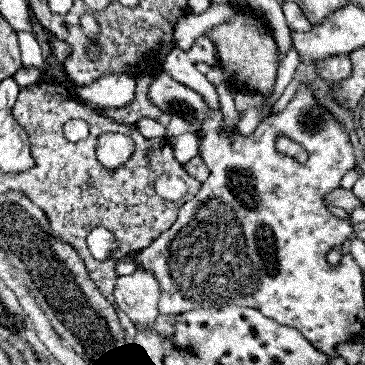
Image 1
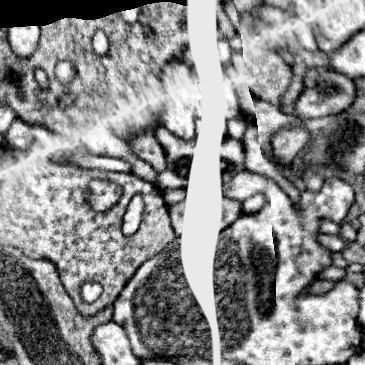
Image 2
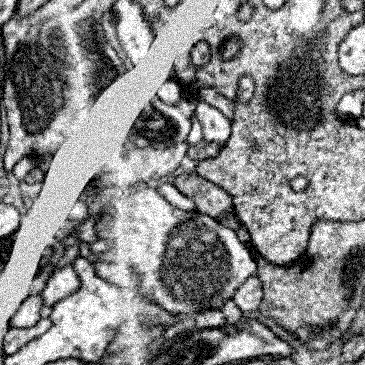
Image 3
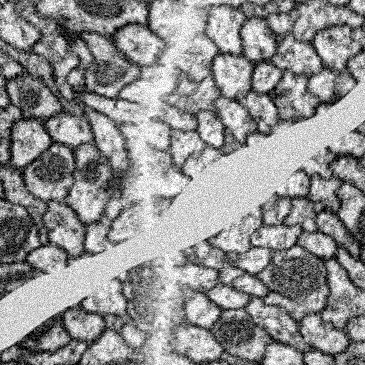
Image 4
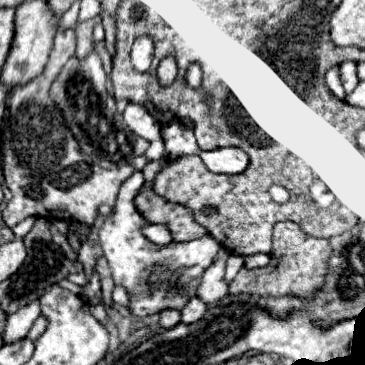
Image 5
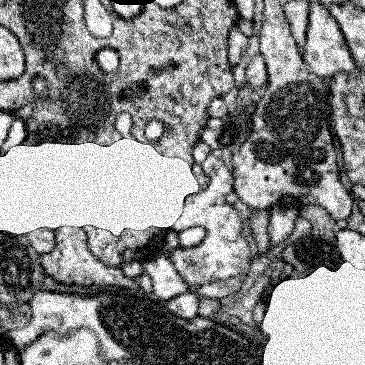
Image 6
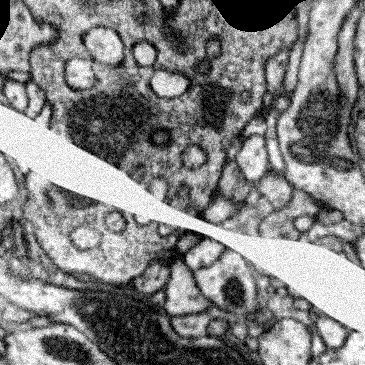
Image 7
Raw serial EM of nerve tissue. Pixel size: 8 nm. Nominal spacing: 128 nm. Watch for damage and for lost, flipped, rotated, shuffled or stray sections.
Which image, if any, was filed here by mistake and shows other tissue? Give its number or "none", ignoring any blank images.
4

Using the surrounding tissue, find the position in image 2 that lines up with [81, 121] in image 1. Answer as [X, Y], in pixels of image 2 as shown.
[64, 162]

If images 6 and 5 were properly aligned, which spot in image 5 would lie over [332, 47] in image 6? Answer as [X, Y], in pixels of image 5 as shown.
[17, 50]

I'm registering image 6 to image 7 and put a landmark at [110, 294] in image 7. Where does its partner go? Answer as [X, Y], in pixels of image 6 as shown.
[110, 279]

